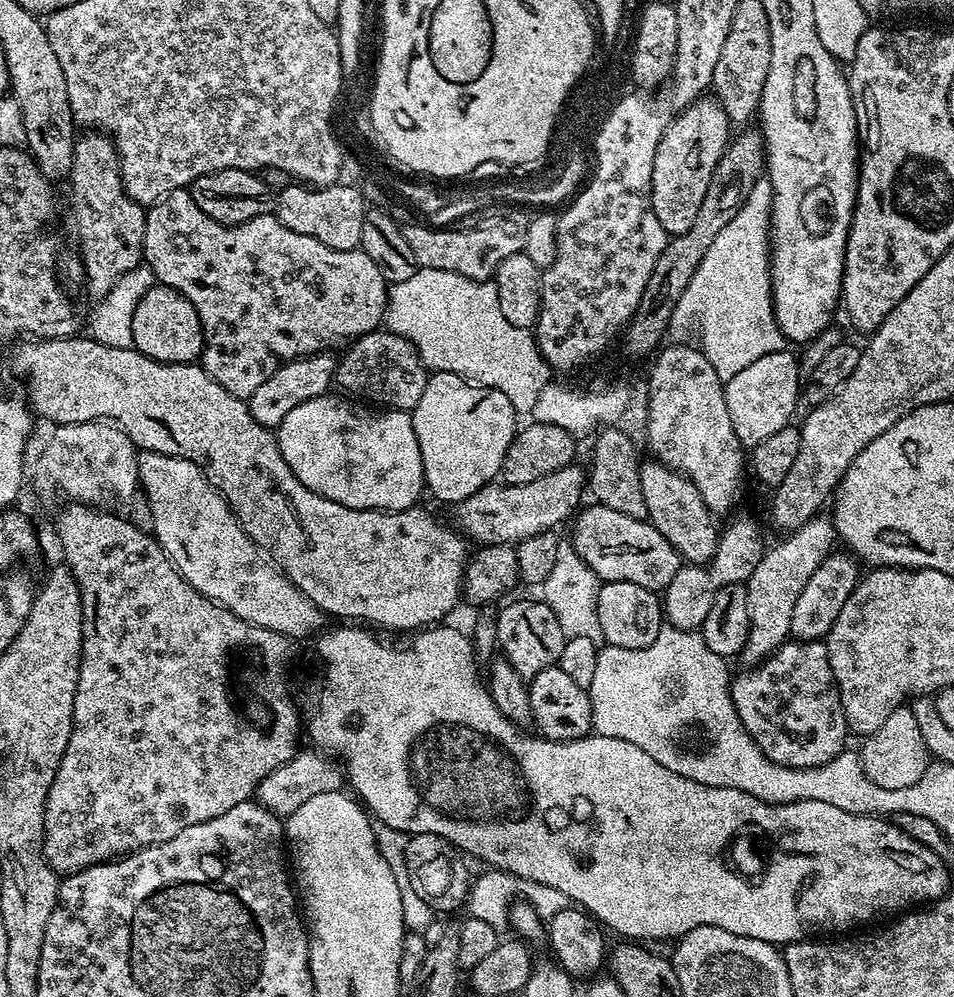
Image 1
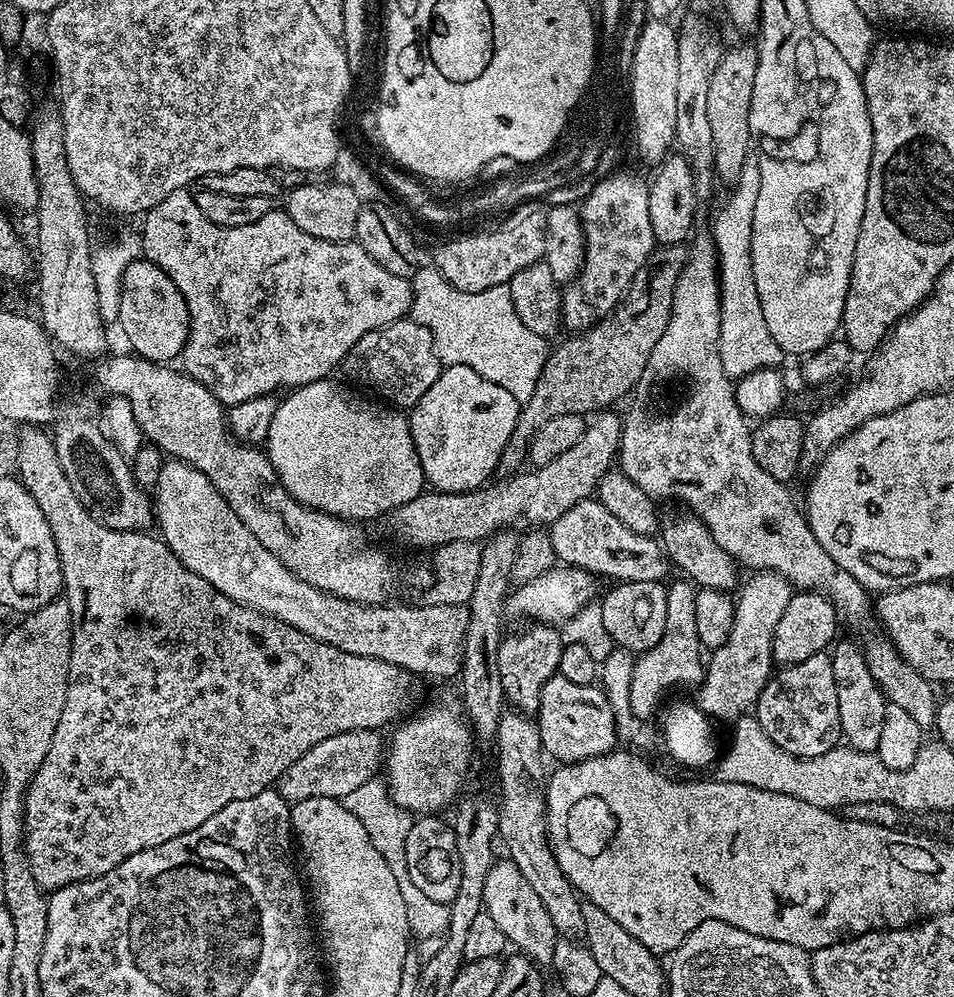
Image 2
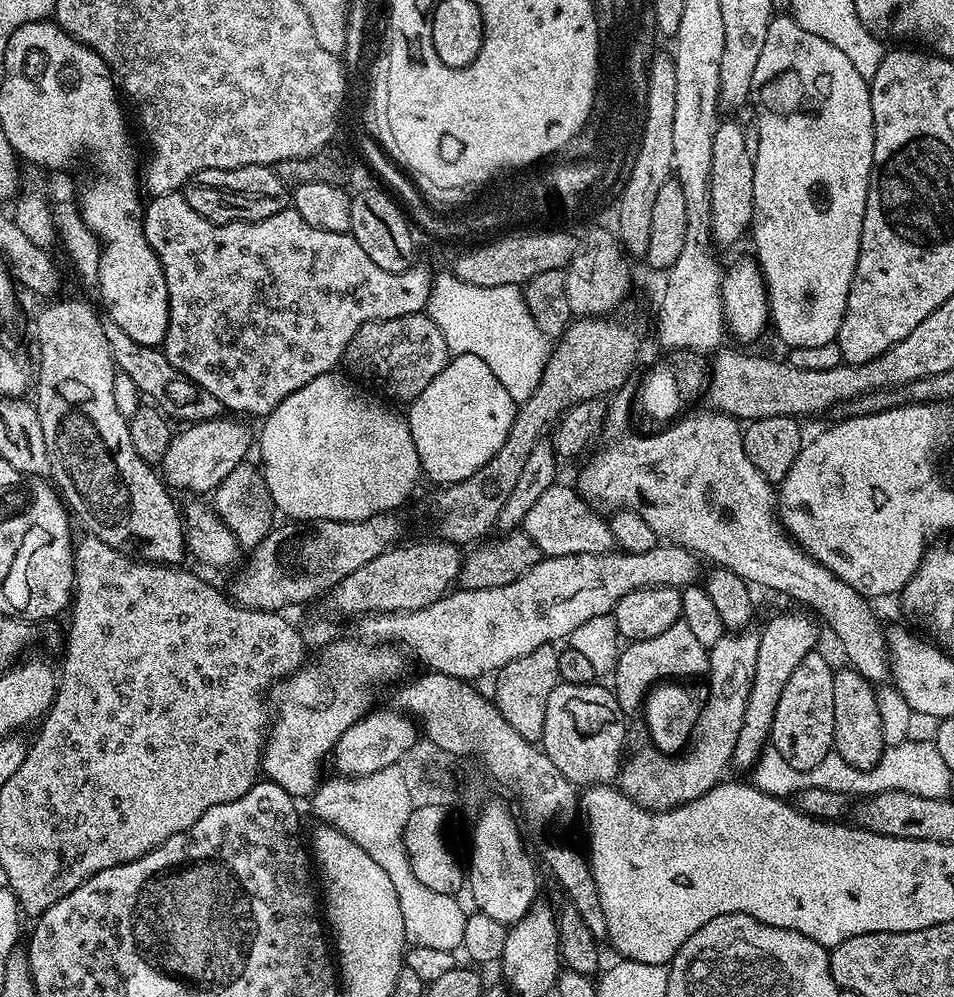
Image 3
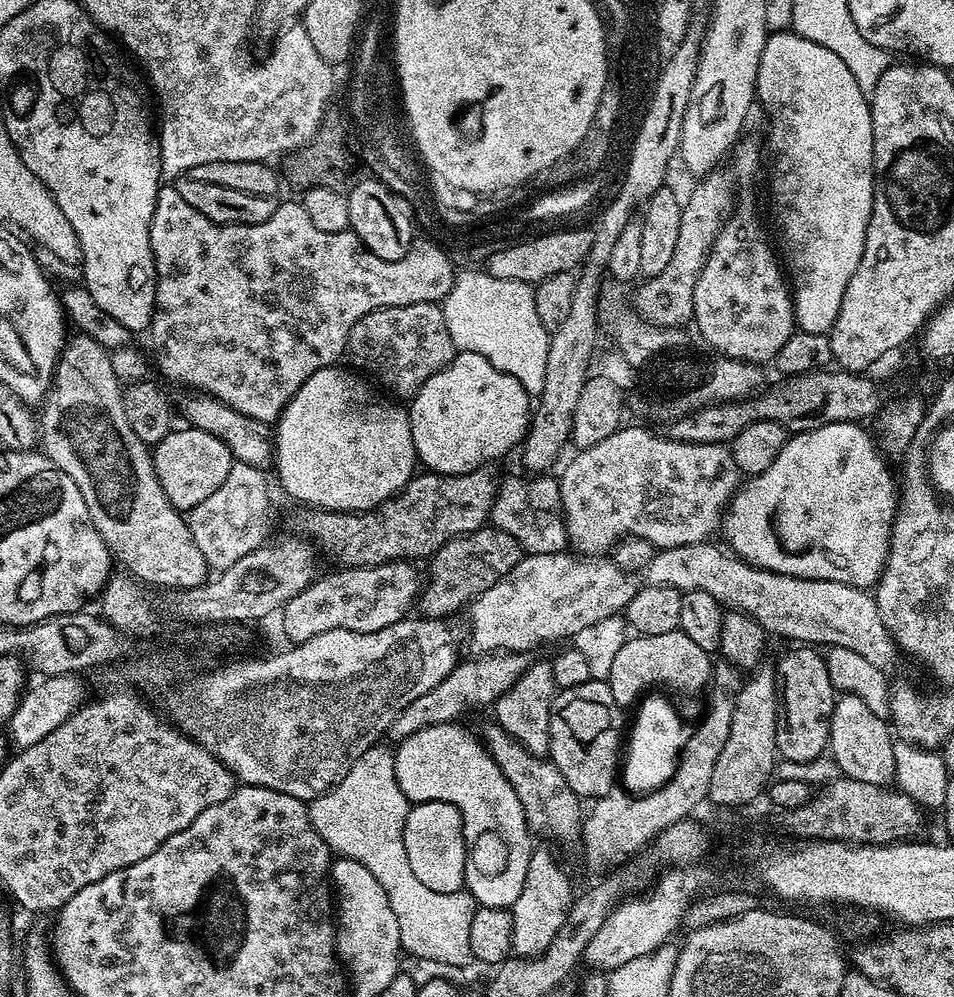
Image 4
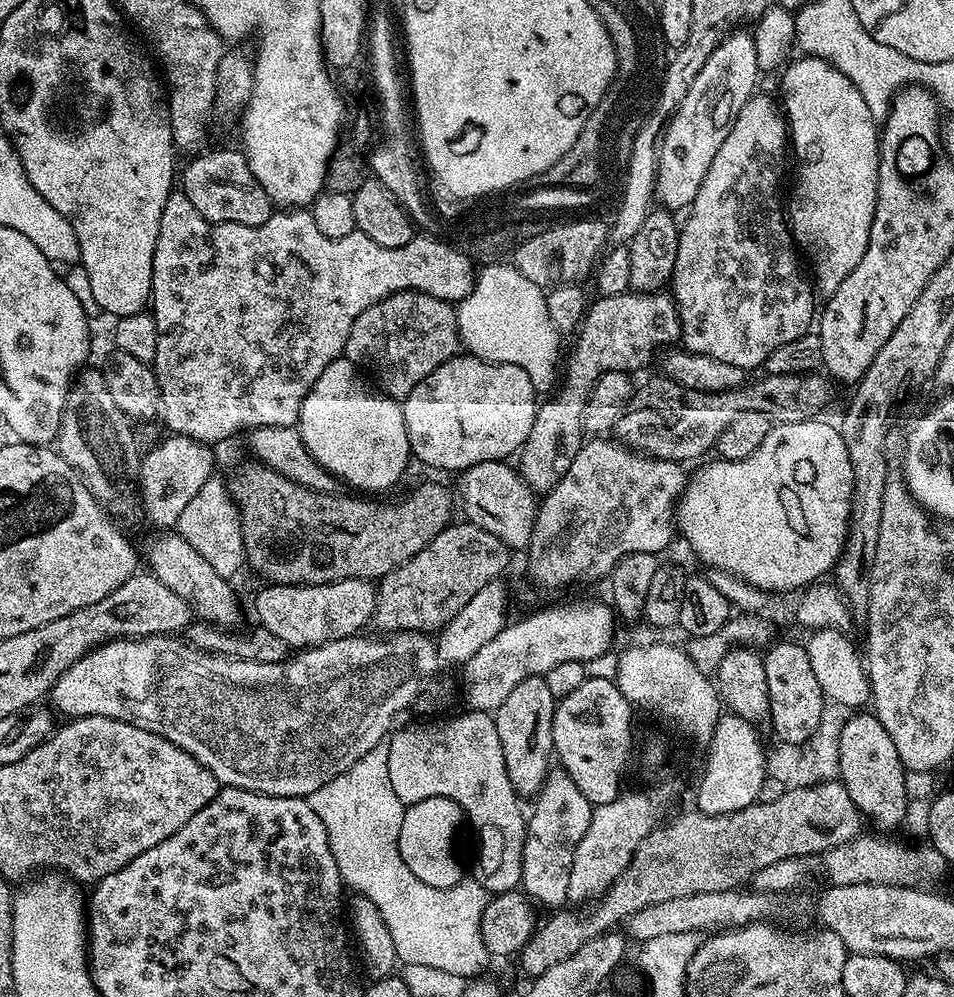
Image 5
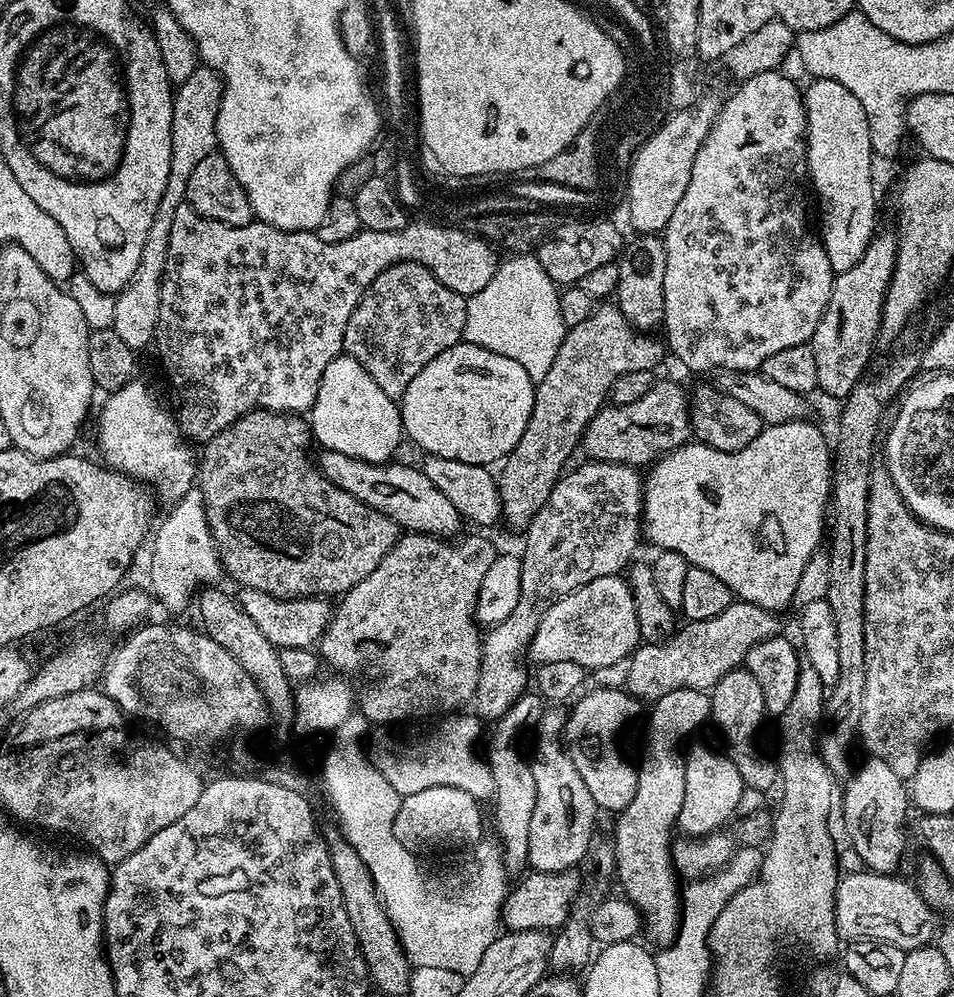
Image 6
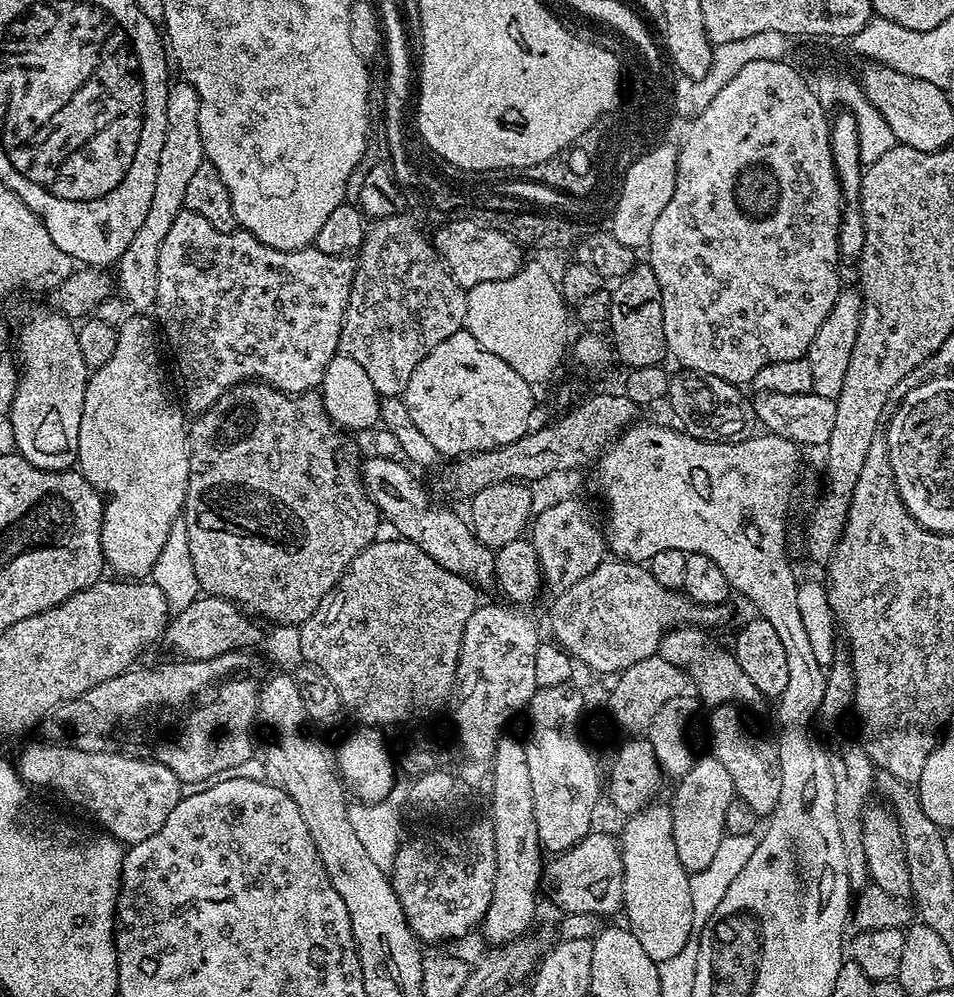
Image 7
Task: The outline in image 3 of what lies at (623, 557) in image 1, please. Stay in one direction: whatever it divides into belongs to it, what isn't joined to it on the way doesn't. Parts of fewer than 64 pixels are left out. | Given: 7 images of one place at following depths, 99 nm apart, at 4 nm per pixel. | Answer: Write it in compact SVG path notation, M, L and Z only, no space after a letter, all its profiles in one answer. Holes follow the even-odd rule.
M555 482L527 511L522 530L545 557L610 552L614 548L612 531L608 528L608 520L600 516L603 515L585 503L573 485L571 488L568 484Z

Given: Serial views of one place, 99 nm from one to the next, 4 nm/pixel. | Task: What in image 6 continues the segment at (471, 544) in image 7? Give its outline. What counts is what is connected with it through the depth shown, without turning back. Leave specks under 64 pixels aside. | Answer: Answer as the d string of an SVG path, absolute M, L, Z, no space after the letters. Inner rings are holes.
M320 448L317 453L314 463L327 480L346 490L346 494L358 498L358 502L386 514L386 518L396 523L397 529L408 534L441 538L455 537L461 531L460 511L454 502L450 502L450 498L446 498L446 494L442 494L442 490L438 490L438 486L434 486L434 482L430 482L430 478L426 478L419 467L395 462L375 464L350 454L338 454L338 450L329 448Z

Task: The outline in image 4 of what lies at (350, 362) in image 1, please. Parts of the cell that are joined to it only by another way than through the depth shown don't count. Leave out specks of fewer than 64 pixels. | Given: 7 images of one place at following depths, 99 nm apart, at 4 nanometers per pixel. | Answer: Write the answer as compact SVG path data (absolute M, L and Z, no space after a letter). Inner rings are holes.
M435 303L376 308L358 318L348 335L346 356L352 359L353 369L359 370L369 381L380 383L385 393L411 398L431 376L454 359L457 351L450 330L446 330L444 309Z

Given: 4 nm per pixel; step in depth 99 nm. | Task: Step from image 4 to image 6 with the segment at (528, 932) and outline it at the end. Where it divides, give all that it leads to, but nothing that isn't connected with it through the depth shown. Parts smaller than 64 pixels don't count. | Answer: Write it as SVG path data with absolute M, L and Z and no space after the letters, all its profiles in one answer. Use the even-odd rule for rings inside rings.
M546 724L539 729L536 756L534 752L532 760L538 799L534 801L534 818L530 818L528 868L537 872L566 872L575 869L576 863L587 854L592 831L596 828L598 809L590 790L586 790L586 782L582 782L582 774L578 774L578 766L574 766L568 757L565 741L558 735L557 725L555 728L552 724Z

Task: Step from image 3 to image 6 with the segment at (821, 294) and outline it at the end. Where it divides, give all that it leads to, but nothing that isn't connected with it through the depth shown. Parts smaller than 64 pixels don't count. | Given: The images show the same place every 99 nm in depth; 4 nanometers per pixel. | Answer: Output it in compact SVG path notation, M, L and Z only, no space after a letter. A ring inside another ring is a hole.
M817 80L811 81L809 88L803 89L804 109L806 110L806 122L808 123L808 174L807 179L810 181L810 188L816 191L816 200L820 203L820 228L818 224L818 235L824 244L826 250L826 258L830 258L830 266L833 273L839 274L850 270L850 266L854 266L854 262L858 262L862 258L862 254L866 254L866 250L870 246L873 236L877 235L876 228L876 188L872 185L872 162L874 155L870 144L870 129L866 122L866 113L862 110L862 102L858 102L858 98L854 98L854 94L850 94L850 90L846 90L846 86L842 86L842 82L837 80Z

